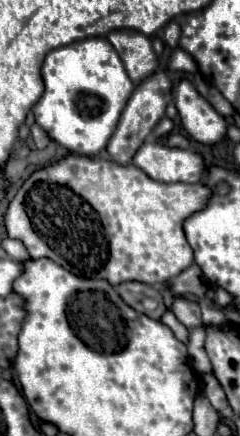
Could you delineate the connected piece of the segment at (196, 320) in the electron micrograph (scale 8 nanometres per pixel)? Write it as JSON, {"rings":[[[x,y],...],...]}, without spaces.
{"rings":[[[177,296],[173,306],[171,306],[173,314],[177,316],[177,320],[181,324],[185,324],[187,328],[193,328],[193,326],[199,326],[201,324],[201,308],[197,302],[189,300],[189,298],[183,298],[183,296]]]}

